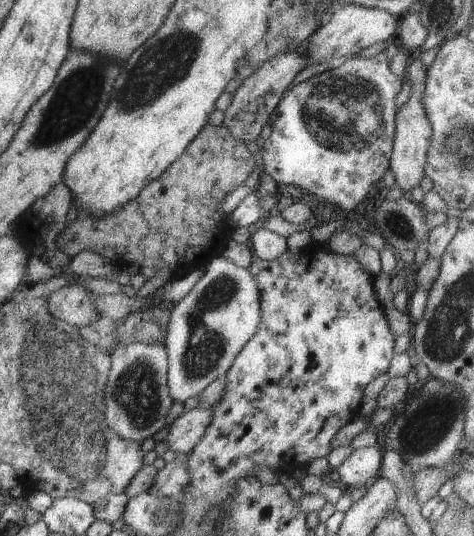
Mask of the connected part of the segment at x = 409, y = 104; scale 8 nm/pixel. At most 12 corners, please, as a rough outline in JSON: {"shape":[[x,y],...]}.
{"shape":[[406,65],[411,96],[396,113],[390,169],[409,196],[432,139],[422,102],[428,67]]}

